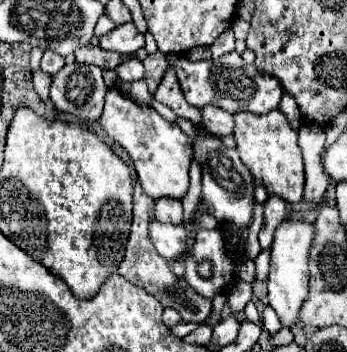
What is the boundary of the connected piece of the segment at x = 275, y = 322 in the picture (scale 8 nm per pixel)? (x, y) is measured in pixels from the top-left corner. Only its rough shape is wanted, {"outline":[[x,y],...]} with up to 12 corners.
{"outline":[[264,309],[262,323],[270,335],[282,329],[276,311]]}

